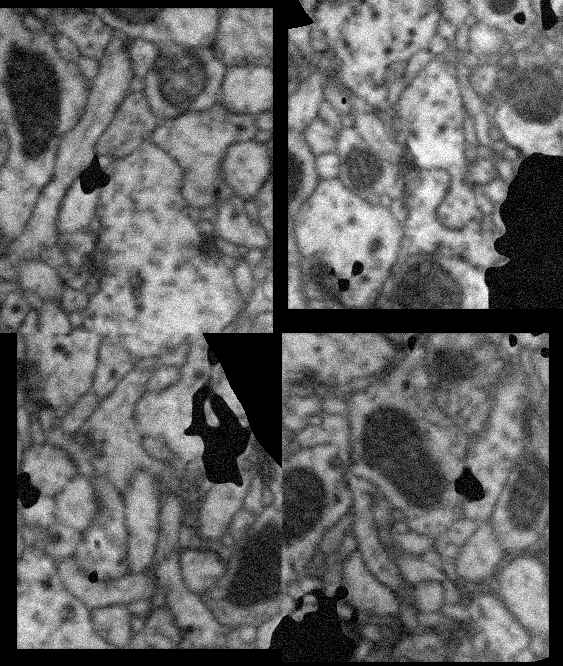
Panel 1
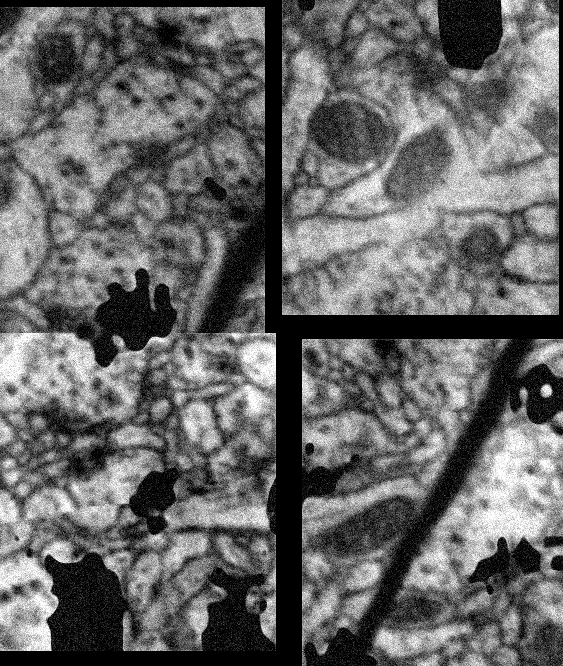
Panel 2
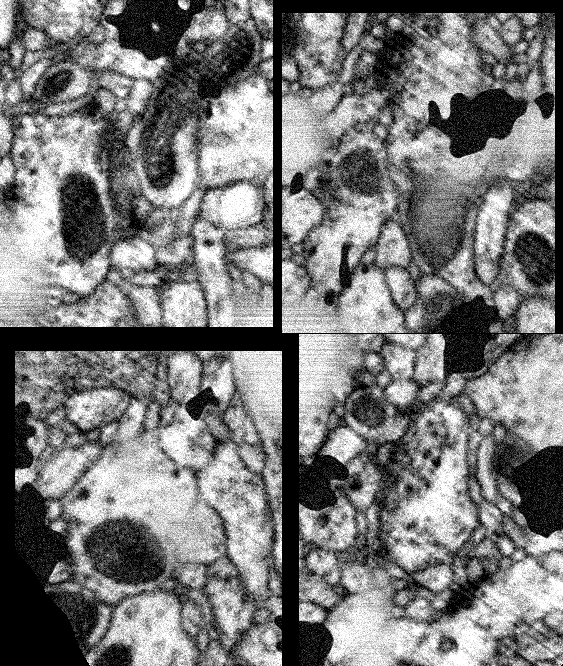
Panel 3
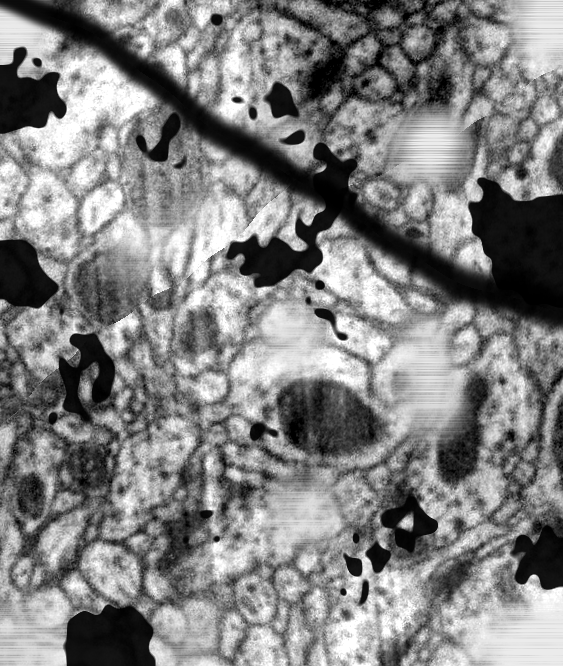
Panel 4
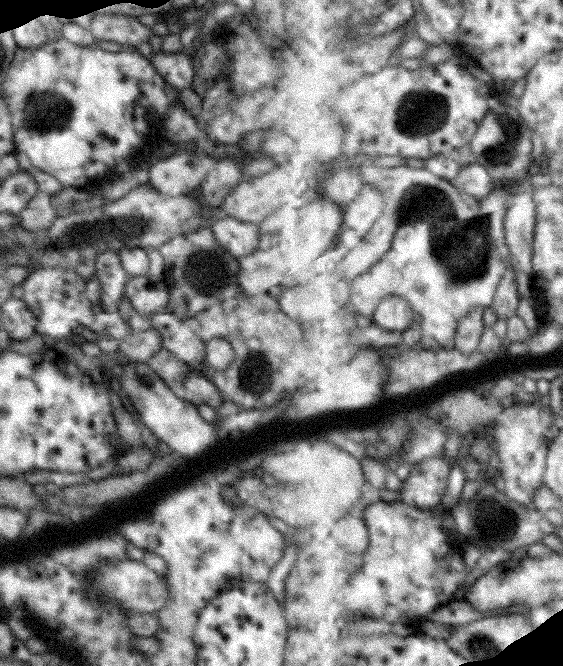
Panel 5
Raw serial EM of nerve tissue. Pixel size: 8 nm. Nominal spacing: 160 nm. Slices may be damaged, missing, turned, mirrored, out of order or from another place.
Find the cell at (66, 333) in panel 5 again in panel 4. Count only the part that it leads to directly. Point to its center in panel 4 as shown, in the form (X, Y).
(373, 83)

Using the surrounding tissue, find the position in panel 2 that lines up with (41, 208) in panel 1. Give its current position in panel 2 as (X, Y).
(344, 233)

